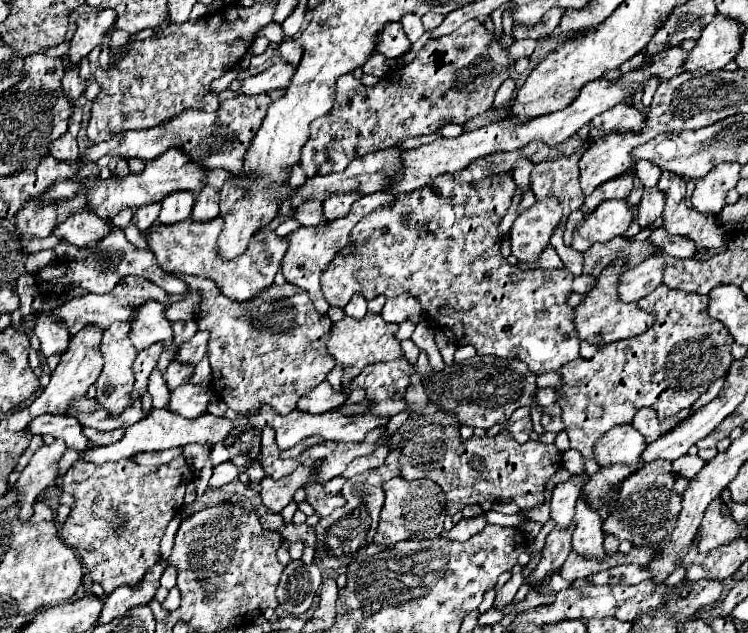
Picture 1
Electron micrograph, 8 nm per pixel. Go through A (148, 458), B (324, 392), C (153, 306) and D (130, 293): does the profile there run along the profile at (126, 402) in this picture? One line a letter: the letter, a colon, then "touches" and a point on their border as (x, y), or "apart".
A: apart
B: apart
C: touches (129, 337)
D: touches (112, 323)

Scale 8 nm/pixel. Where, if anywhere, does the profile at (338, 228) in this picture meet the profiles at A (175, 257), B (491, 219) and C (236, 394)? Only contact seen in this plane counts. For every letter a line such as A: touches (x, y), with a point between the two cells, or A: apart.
A: touches (284, 252)
B: touches (347, 246)
C: touches (308, 295)

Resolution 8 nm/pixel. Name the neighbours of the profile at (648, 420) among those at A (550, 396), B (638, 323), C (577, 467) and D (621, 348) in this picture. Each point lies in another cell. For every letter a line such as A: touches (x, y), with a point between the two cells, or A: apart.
A: apart
B: apart
C: apart
D: touches (646, 406)

